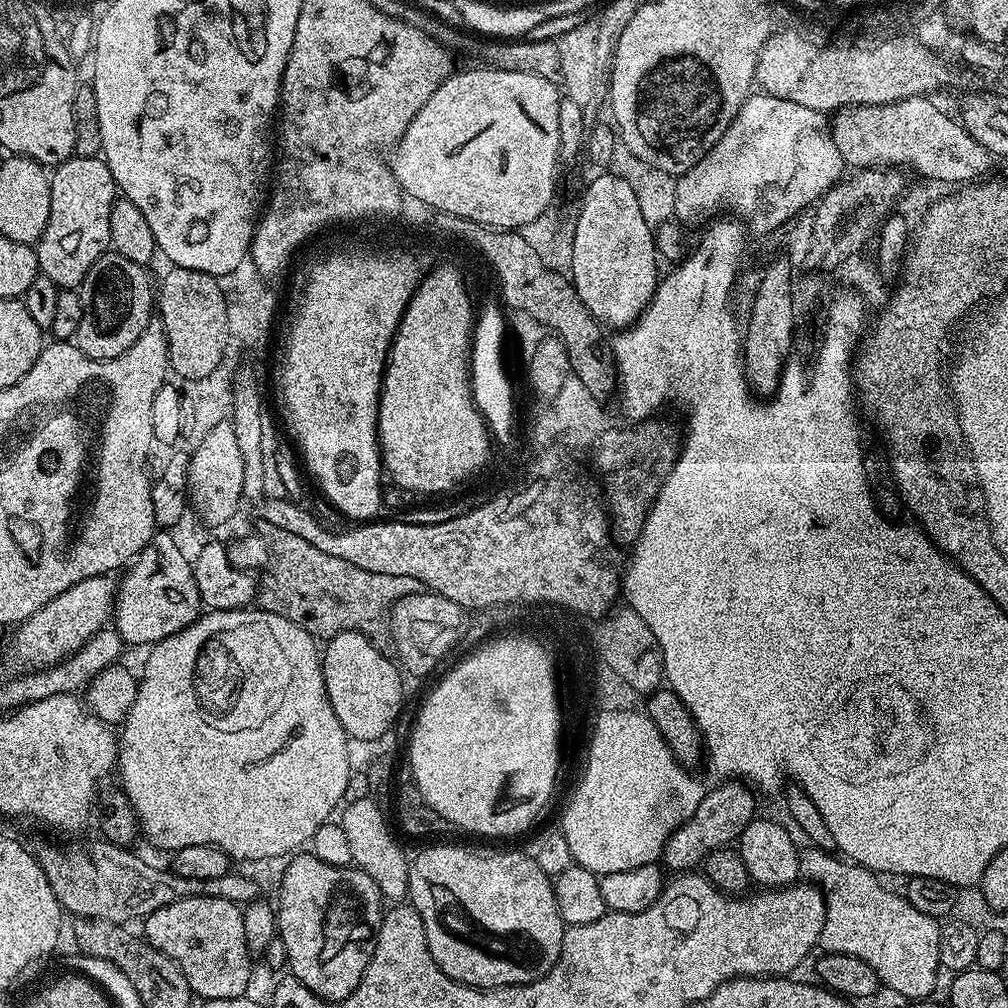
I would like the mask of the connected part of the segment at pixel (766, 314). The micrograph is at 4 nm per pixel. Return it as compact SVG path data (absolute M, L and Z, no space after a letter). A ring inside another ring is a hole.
M778 262L768 272L764 286L760 290L745 353L745 376L757 395L773 395L780 386L784 368L791 359L790 352L794 350L795 345L794 331L790 328L790 320L792 320L792 312L790 312L790 298L788 298L788 266L784 262Z

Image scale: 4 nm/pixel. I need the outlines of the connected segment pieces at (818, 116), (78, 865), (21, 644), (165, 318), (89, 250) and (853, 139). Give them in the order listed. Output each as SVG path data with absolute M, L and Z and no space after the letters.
M749 95L720 141L677 179L675 219L680 224L704 226L721 214L731 214L752 217L752 225L764 231L779 224L780 220L793 217L801 204L807 204L836 179L840 157L824 129L827 123L822 118L824 113L798 106L798 102L786 102L777 96L756 95Z
M97 838L97 840L92 840L89 844L76 844L73 848L44 848L41 852L38 852L38 859L40 861L40 865L42 866L42 870L46 874L46 878L50 882L50 890L54 890L54 894L56 895L56 901L60 903L61 909L65 913L73 912L71 915L76 918L83 918L86 920L109 920L110 922L114 922L115 924L123 924L127 925L129 923L128 920L136 920L139 921L141 918L145 916L149 916L151 912L154 910L158 910L162 906L170 906L170 902L174 902L175 900L181 900L182 898L190 898L191 896L209 896L210 898L226 898L230 902L234 902L235 904L239 904L241 906L252 903L253 900L257 899L261 895L260 888L255 884L254 881L251 880L248 876L239 876L236 873L236 870L230 870L226 873L222 878L206 878L205 880L199 880L198 878L182 878L181 876L177 876L175 872L171 870L165 870L163 872L160 868L155 868L152 864L147 864L146 861L143 860L140 856L135 856L135 851L119 848L116 844L109 844L107 840L103 838Z
M111 575L86 578L70 590L58 594L42 610L34 613L29 620L23 620L15 629L12 641L8 644L8 660L20 670L43 670L52 668L68 659L89 640L96 636L109 623L114 612L114 597L118 584Z
M175 266L158 280L158 319L164 323L168 343L168 367L184 382L207 381L220 368L230 333L226 318L226 302L219 279L198 270Z
M75 154L69 160L63 160L55 165L50 179L50 218L46 218L46 230L42 230L42 238L37 240L34 247L36 257L40 263L40 272L50 282L54 282L61 290L75 289L83 280L87 280L90 266L98 262L104 252L109 251L110 238L110 210L118 199L118 189L114 178L108 169L108 163L99 155L80 157Z
M927 95L911 96L889 104L854 104L850 108L839 109L831 118L837 123L840 150L848 159L856 164L867 164L872 170L880 170L886 163L916 164L925 181L941 180L939 183L944 186L964 186L987 177L994 163L992 153L964 129L957 117L955 120L954 117L947 116L932 100L935 99Z

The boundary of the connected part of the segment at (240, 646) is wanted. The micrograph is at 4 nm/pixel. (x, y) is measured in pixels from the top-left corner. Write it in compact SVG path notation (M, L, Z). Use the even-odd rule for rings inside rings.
M263 610L239 611L205 611L190 626L178 630L178 634L170 634L170 638L160 640L151 645L148 661L144 664L144 673L139 673L136 686L134 706L130 706L127 718L124 719L122 731L118 736L118 777L122 790L128 795L128 801L134 806L136 816L140 820L140 831L143 839L148 839L156 848L165 848L168 854L186 846L218 846L233 861L240 860L272 860L275 856L287 857L311 841L314 830L318 826L329 823L332 811L344 799L346 782L350 775L348 768L348 744L350 737L345 732L342 722L338 722L338 714L334 714L334 706L330 706L330 698L326 694L322 652L318 647L317 637L311 636L302 626L290 622L273 612ZM217 636L223 643L236 652L236 660L240 660L240 668L244 668L244 693L240 696L240 704L236 704L236 712L228 716L228 720L215 720L196 712L196 700L192 700L192 660L196 660L198 645L204 640Z

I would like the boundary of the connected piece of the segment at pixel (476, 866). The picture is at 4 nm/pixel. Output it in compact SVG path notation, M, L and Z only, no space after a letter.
M436 844L425 852L420 852L411 857L408 866L408 900L412 907L418 910L422 918L422 926L426 930L426 938L430 946L430 954L434 962L451 980L457 980L471 988L508 988L512 984L532 984L538 978L550 974L550 970L560 960L562 942L564 941L565 923L562 914L558 914L558 902L552 889L554 880L538 866L535 855L524 852L496 852L493 856L483 856L480 852L471 852L468 848L455 848L452 844Z

